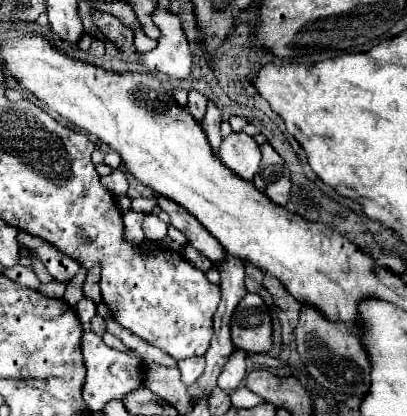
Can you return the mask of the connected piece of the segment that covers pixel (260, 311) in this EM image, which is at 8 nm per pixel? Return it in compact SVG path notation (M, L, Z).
M248 293L232 317L232 341L238 349L268 353L272 349L272 311L256 293Z

